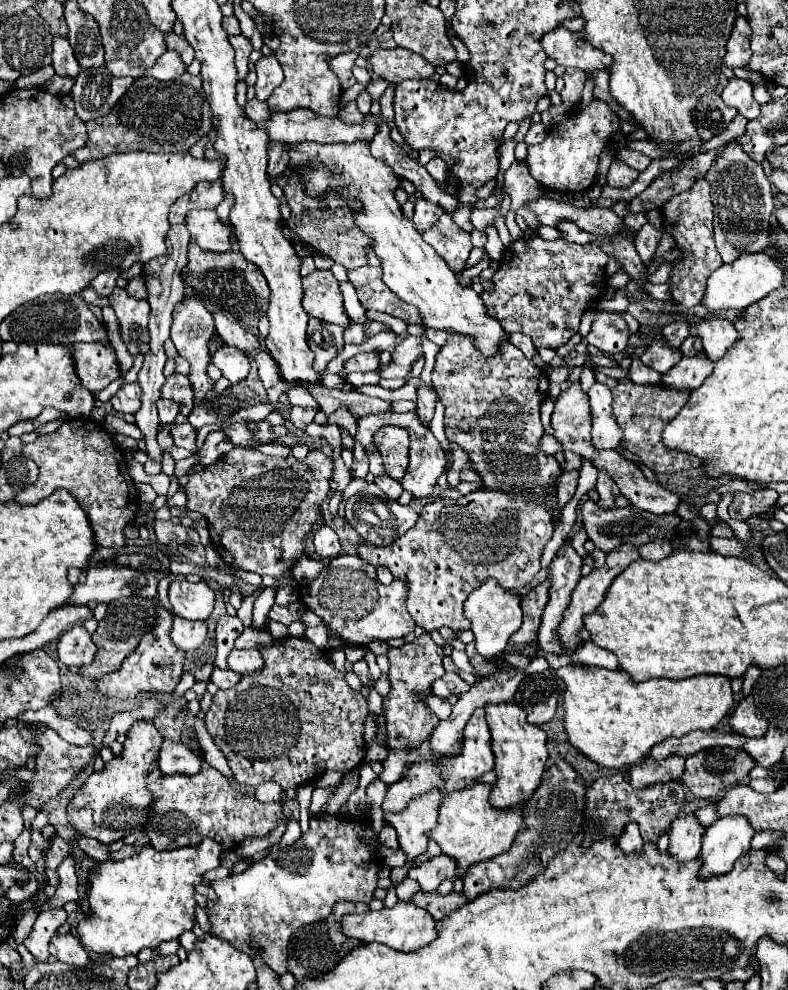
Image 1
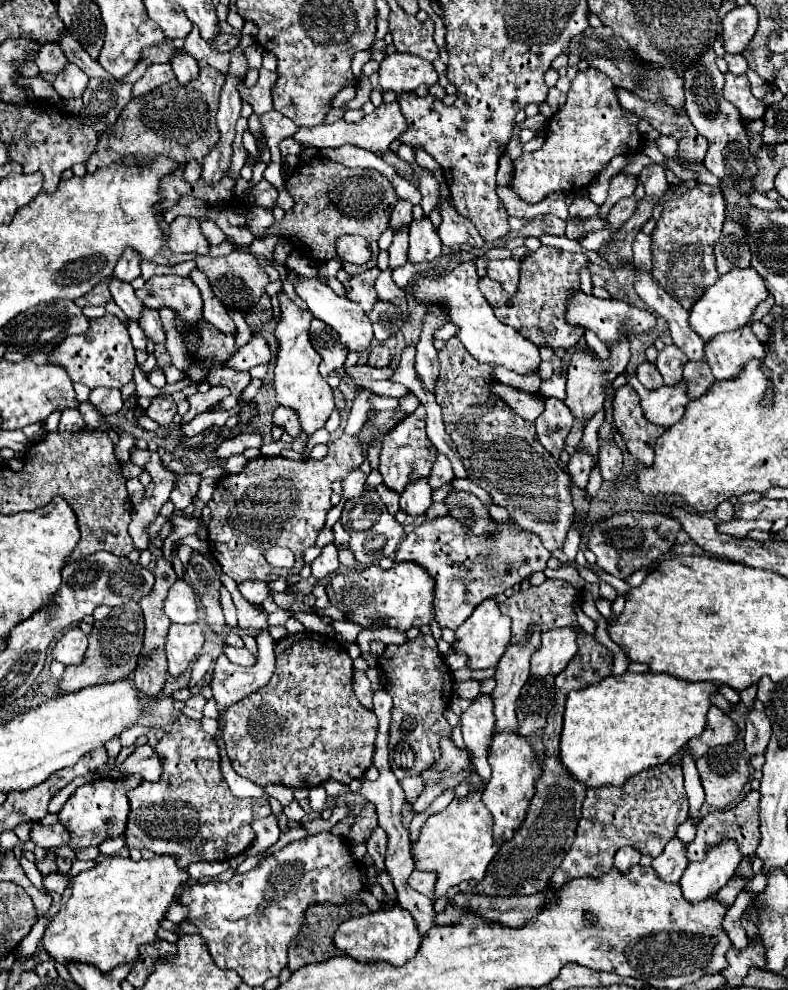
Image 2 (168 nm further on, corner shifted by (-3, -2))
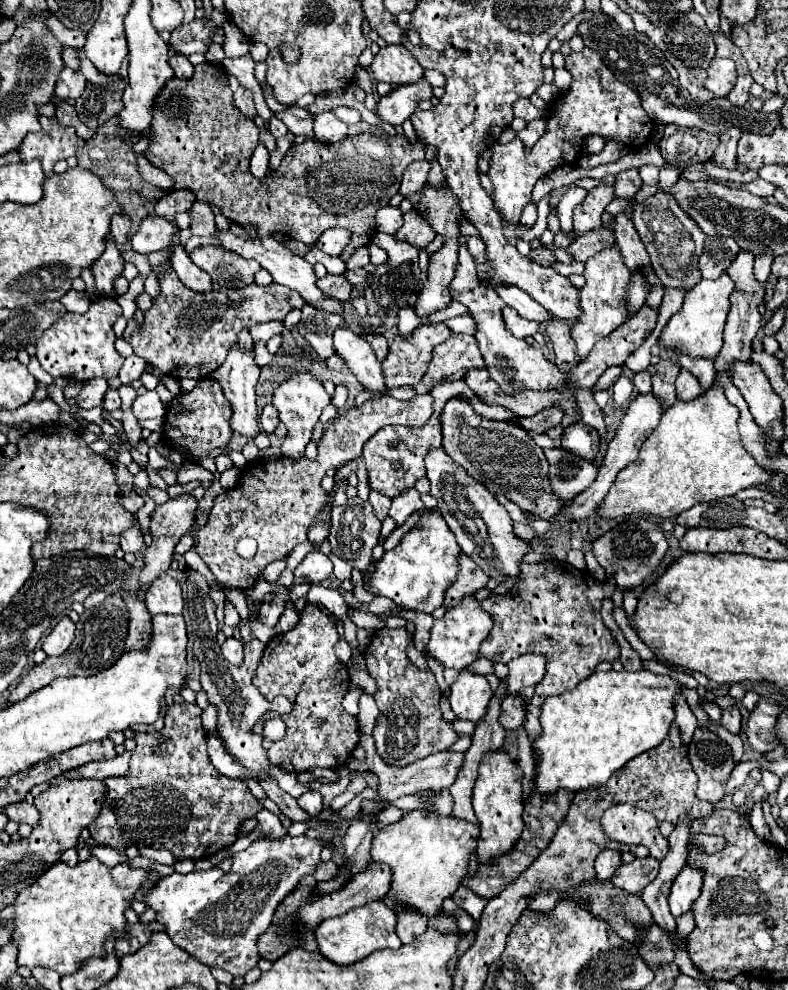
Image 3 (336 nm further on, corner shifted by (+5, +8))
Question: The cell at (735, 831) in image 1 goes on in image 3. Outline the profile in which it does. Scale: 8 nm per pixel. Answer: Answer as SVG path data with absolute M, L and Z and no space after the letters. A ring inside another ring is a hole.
M686 865L674 879L672 891L668 895L670 913L674 917L680 917L682 913L686 913L696 901L696 897L700 895L700 887L702 887L702 871L696 871Z

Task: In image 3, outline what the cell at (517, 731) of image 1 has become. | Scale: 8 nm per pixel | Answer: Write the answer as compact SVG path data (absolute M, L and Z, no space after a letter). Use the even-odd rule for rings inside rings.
M504 751L488 753L480 763L478 779L472 795L474 813L476 813L476 819L480 821L480 837L476 847L476 855L480 863L490 863L492 859L508 853L508 849L512 849L512 845L516 845L516 841L520 839L522 809L524 809L522 777L524 777L522 769Z

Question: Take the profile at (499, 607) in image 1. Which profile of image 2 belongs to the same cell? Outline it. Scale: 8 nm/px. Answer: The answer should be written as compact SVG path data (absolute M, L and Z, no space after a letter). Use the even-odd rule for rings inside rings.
M486 599L484 603L480 603L474 613L456 629L456 637L458 641L452 645L456 649L456 653L466 653L470 657L468 667L472 669L486 669L486 667L494 667L498 663L498 659L502 657L506 645L510 643L510 627L512 621L508 619L508 615L504 615L496 603L496 599Z

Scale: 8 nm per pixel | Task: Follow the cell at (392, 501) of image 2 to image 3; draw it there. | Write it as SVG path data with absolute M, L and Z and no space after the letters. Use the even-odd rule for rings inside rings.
M372 491L370 493L370 505L372 505L372 511L378 515L378 519L384 521L388 515L388 509L390 509L390 499L378 491Z

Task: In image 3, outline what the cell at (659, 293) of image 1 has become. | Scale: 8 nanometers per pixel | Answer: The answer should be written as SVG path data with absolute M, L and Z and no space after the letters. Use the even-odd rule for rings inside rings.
M656 165L640 167L640 177L642 177L644 185L656 185L656 181L658 181L658 167Z

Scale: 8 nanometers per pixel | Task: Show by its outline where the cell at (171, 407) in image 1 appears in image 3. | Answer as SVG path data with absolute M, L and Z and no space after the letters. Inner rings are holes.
M146 391L144 395L138 395L134 399L132 413L136 419L156 419L166 415L166 407L160 403L160 397L156 391Z

